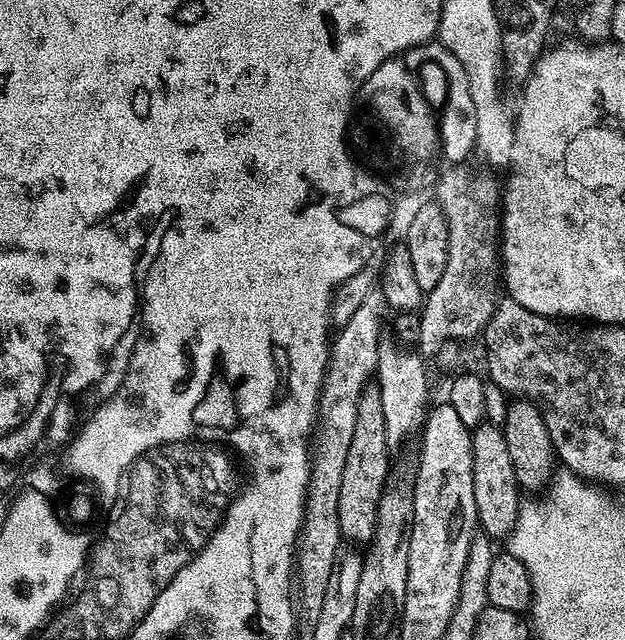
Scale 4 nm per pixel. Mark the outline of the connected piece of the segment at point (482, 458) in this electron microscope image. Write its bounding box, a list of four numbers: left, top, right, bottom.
[471,422,522,542]

